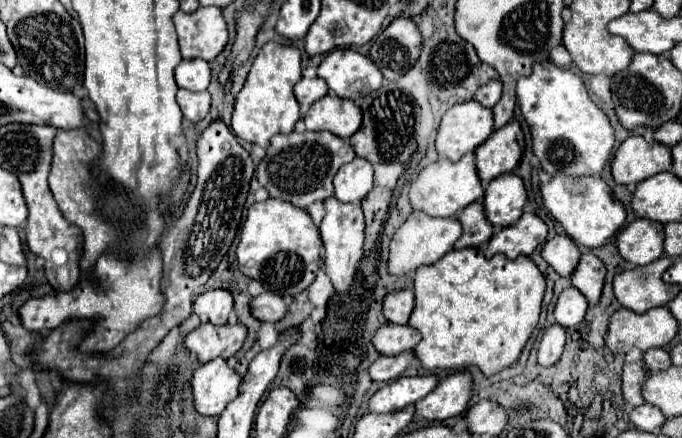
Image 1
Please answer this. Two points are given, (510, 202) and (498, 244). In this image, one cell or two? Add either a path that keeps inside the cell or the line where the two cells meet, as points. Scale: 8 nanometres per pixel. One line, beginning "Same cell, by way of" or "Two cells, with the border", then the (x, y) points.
Two cells, with the border (497, 228), (506, 228), (511, 226), (511, 224), (515, 224), (526, 209)

